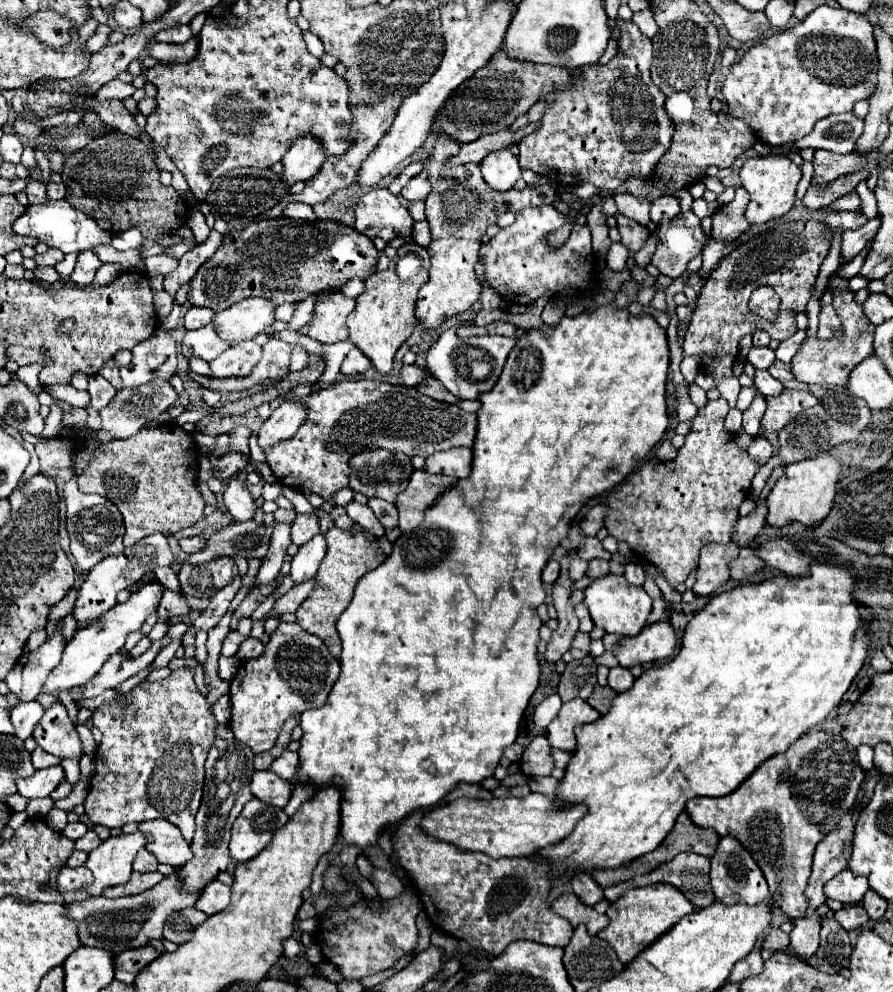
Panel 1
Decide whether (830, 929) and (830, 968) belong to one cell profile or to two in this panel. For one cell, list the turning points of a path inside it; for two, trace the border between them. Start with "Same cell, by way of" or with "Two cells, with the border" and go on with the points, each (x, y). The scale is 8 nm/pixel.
Same cell, by way of (829, 947)

